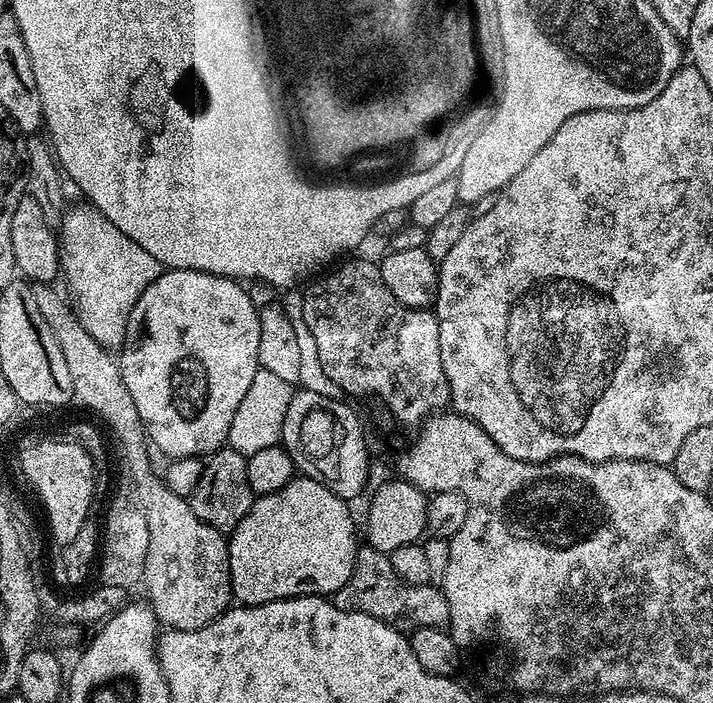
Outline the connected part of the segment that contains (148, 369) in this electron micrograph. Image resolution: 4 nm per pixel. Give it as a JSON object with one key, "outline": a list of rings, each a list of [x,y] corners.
{"outline":[[[185,268],[161,271],[160,276],[150,282],[146,290],[142,290],[142,298],[134,306],[134,310],[128,319],[124,343],[118,352],[118,363],[122,382],[126,382],[126,390],[130,390],[130,398],[134,398],[134,406],[138,406],[140,421],[144,423],[144,431],[147,439],[151,441],[164,458],[177,460],[178,458],[190,458],[199,456],[207,458],[219,448],[225,447],[230,434],[230,422],[234,422],[234,414],[250,387],[254,382],[254,374],[260,367],[258,358],[258,344],[260,342],[260,313],[258,304],[248,297],[248,292],[243,283],[237,282],[226,276],[211,276],[208,272],[191,272]]]}

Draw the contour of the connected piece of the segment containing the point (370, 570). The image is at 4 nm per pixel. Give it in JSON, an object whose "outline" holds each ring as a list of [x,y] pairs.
{"outline":[[[357,547],[354,570],[346,586],[334,594],[334,603],[347,612],[370,614],[370,618],[378,618],[378,622],[386,622],[391,628],[398,628],[405,634],[410,634],[416,628],[447,629],[450,606],[443,591],[432,584],[410,586],[402,582],[402,578],[394,574],[394,566],[390,566],[388,558],[389,553],[379,552],[376,548]]]}

